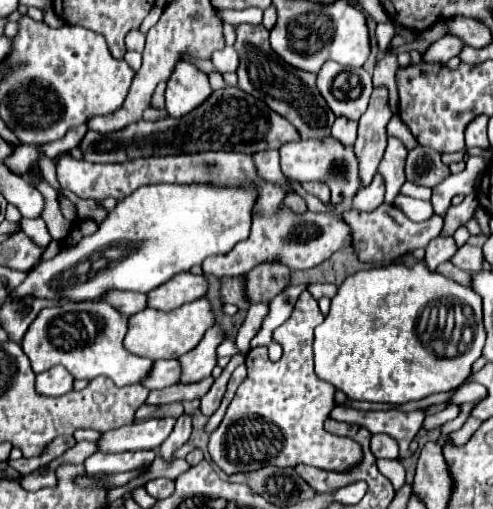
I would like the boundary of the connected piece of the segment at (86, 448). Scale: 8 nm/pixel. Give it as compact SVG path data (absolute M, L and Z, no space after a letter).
M80 441L80 443L76 443L72 449L68 449L62 457L54 459L52 463L48 463L48 467L56 469L56 467L60 467L62 463L84 463L84 461L86 461L90 455L94 455L96 451L98 451L96 441Z

